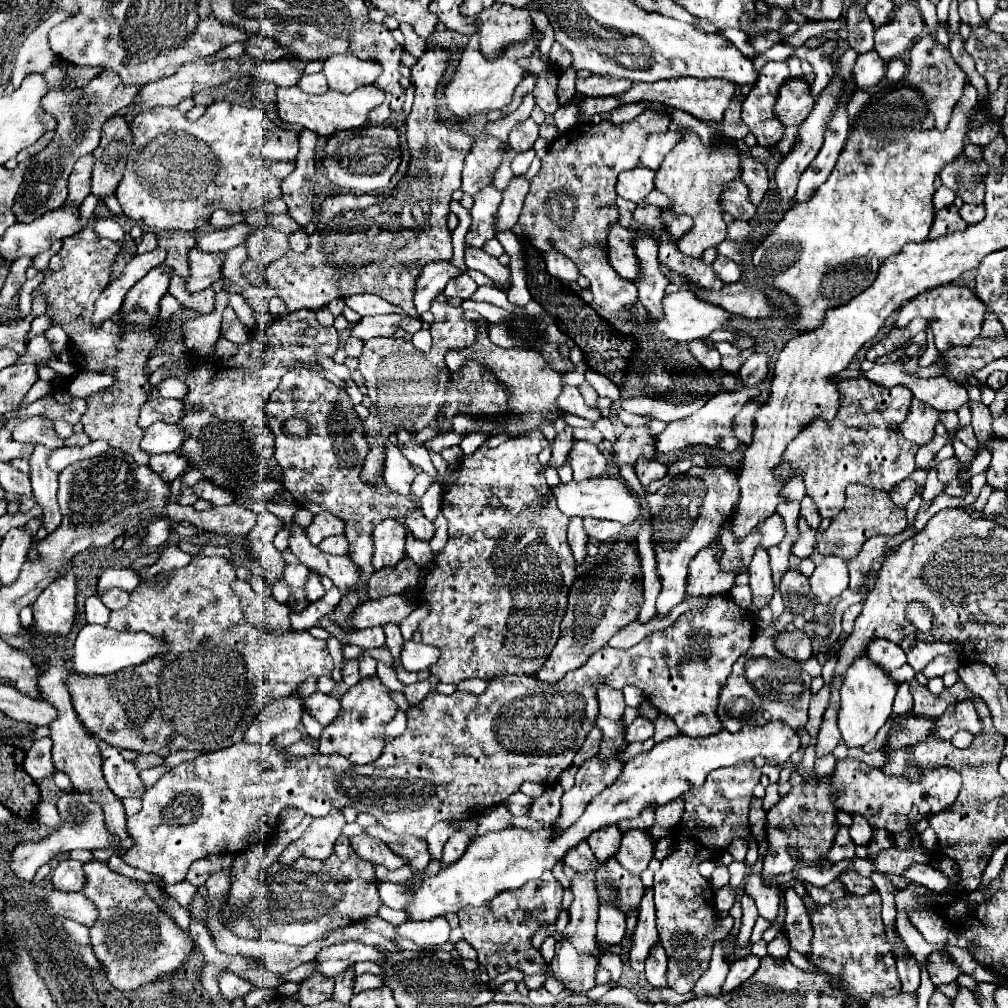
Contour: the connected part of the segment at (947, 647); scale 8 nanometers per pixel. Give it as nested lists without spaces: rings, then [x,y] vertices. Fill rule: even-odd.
[[[907,636],[901,642],[901,648],[907,654],[907,664],[919,672],[927,666],[927,662],[935,656],[962,657],[962,647],[957,644],[948,644],[943,642],[923,642],[915,636]]]

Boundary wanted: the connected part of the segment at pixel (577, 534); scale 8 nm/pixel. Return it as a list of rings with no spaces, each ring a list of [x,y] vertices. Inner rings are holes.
[[[571,520],[569,522],[569,546],[577,564],[583,564],[587,558],[587,544],[589,544],[589,538],[583,530],[581,520]]]

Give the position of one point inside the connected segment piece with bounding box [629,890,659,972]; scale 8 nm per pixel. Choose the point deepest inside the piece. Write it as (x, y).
(645, 937)

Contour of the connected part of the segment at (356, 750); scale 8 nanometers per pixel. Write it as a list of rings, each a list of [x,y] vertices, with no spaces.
[[[375,676],[361,680],[357,686],[349,688],[341,698],[341,712],[337,720],[327,726],[321,734],[321,752],[323,754],[341,754],[353,764],[367,764],[375,760],[385,746],[383,726],[397,714],[397,704],[391,698],[391,690]]]

